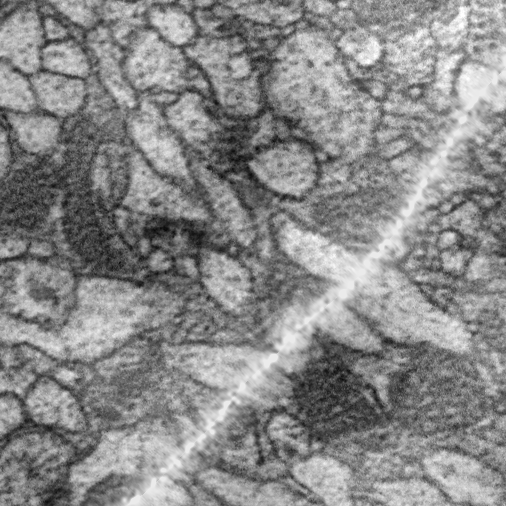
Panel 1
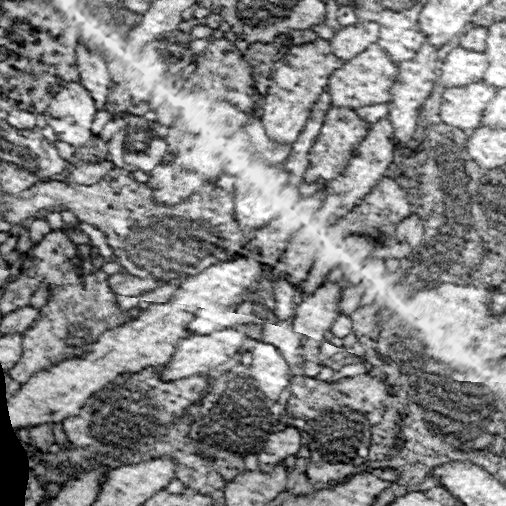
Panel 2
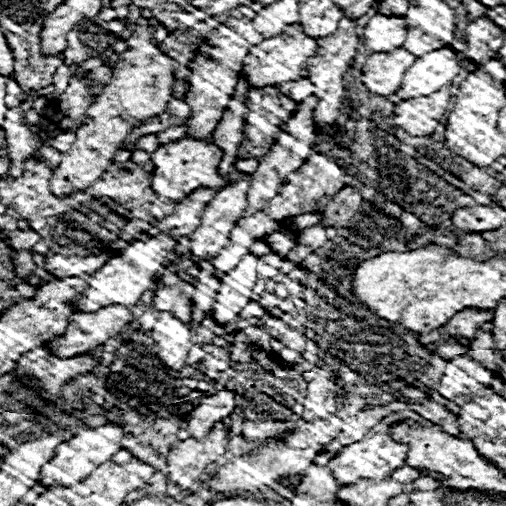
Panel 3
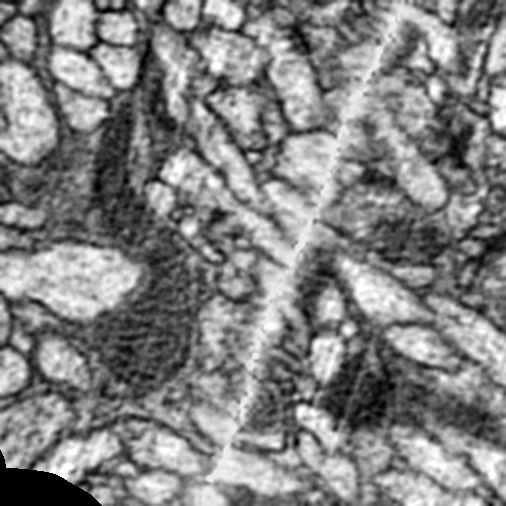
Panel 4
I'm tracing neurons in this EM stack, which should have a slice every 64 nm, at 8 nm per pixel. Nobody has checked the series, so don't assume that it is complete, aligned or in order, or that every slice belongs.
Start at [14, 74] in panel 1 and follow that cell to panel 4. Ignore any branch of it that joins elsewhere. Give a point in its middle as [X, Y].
[78, 71]

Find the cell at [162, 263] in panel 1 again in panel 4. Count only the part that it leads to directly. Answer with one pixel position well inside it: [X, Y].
[188, 226]

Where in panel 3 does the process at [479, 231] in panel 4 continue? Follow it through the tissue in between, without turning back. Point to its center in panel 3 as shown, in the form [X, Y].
[0, 221]

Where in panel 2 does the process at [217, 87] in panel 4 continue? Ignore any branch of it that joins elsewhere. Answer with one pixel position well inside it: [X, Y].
[374, 113]

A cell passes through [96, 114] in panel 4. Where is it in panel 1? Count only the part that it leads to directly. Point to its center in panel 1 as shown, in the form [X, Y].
[36, 132]

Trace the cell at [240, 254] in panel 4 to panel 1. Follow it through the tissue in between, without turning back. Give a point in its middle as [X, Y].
[186, 266]

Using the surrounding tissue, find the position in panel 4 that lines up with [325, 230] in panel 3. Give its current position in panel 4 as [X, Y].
[179, 223]

